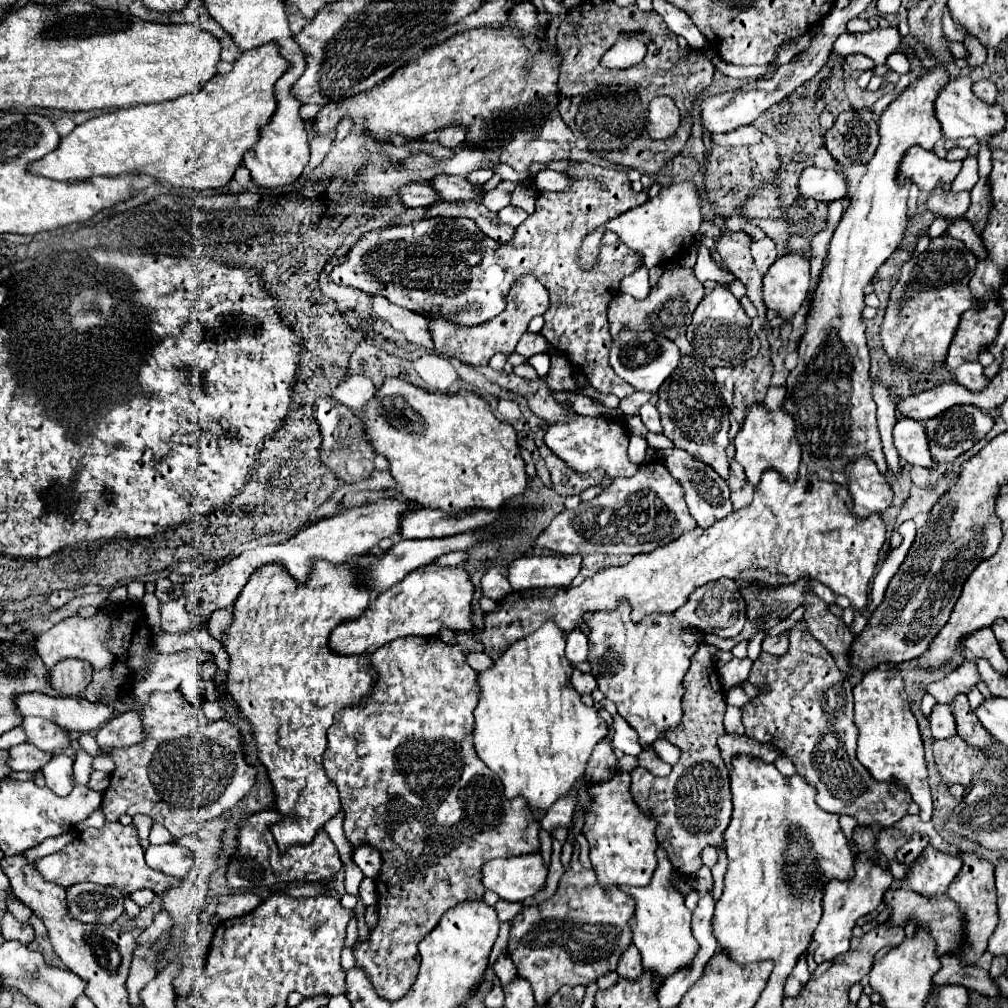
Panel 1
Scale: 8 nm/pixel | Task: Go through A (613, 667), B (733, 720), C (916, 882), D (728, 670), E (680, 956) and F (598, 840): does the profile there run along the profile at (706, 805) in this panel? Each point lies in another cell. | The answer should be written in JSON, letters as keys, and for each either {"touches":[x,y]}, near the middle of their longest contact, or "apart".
{"A":{"touches":[684,692]},"B":{"touches":[723,720]},"C":"apart","D":{"touches":[719,680]},"E":{"touches":[667,855]},"F":{"touches":[641,809]}}

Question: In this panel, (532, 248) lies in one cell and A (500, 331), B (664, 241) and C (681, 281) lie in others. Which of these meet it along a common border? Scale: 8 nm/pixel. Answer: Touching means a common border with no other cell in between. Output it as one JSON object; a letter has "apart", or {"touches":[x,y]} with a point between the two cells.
{"A":{"touches":[504,303]},"B":{"touches":[626,245]},"C":{"touches":[607,316]}}

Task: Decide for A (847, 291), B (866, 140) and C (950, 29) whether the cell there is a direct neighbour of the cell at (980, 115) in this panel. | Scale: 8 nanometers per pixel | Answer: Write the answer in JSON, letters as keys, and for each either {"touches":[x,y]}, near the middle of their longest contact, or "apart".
{"A":{"touches":[933,108]},"B":"apart","C":"apart"}

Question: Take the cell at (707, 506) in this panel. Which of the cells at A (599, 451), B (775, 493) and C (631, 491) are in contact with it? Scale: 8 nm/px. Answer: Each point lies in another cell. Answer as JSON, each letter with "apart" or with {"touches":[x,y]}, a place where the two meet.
{"A":"apart","B":{"touches":[715,522]},"C":{"touches":[682,490]}}

